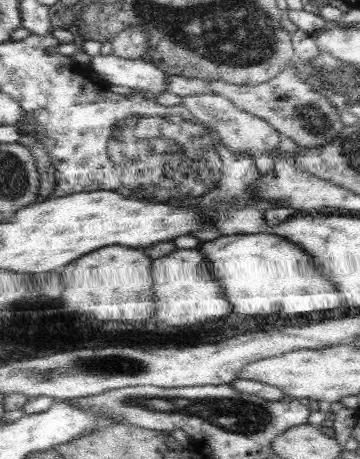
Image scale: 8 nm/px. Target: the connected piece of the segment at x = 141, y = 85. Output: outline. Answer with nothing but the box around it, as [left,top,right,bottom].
[85,54,167,95]

